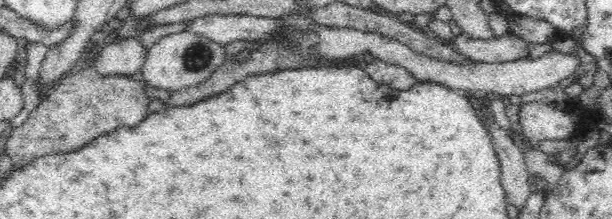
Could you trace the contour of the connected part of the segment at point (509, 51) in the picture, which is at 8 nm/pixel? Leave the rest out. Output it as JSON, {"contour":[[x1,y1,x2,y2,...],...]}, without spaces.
{"contour":[[463,33,451,39,452,45,461,55,480,63,504,63,526,58,535,46,512,34,484,40,470,38]]}

